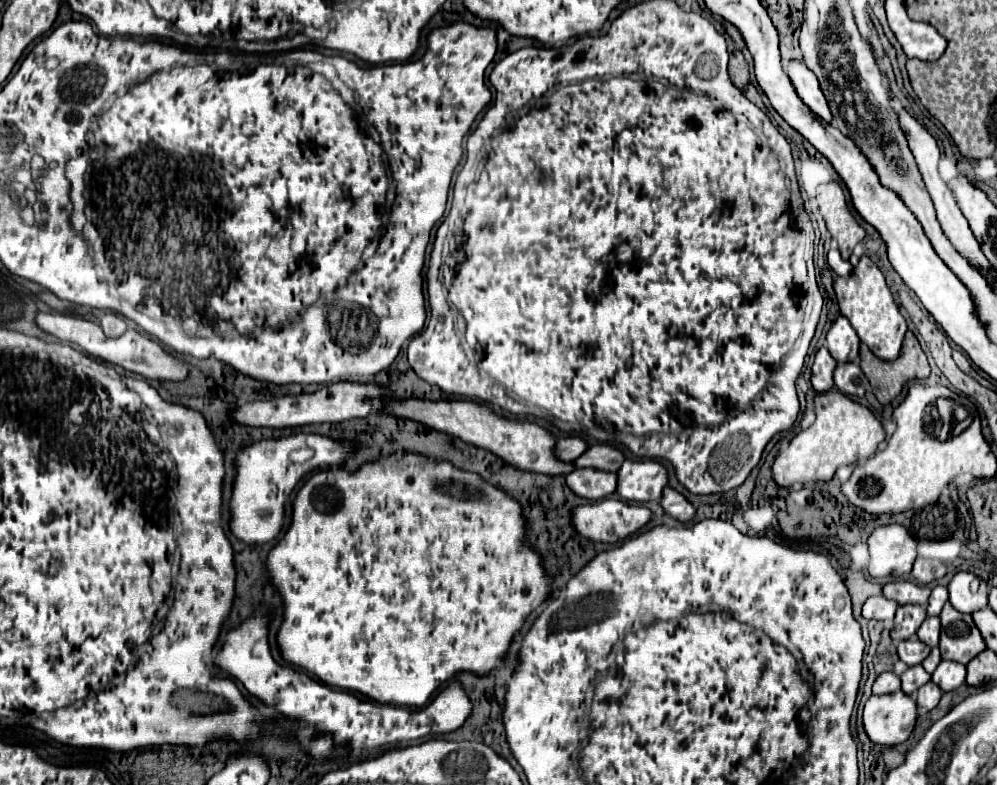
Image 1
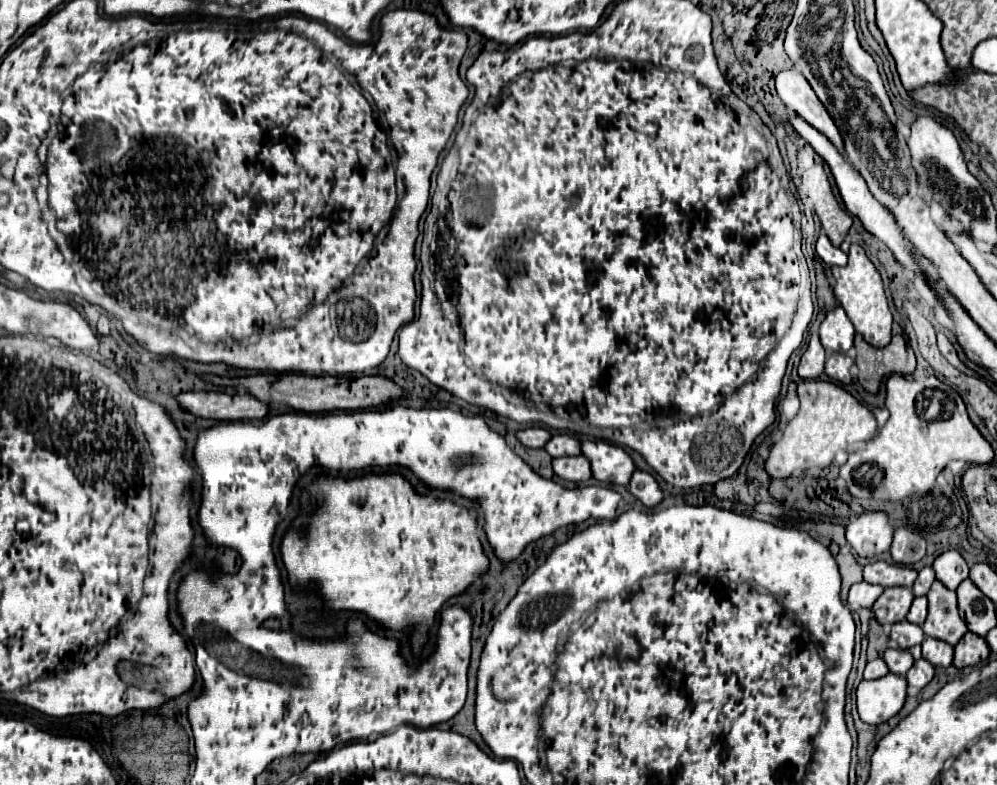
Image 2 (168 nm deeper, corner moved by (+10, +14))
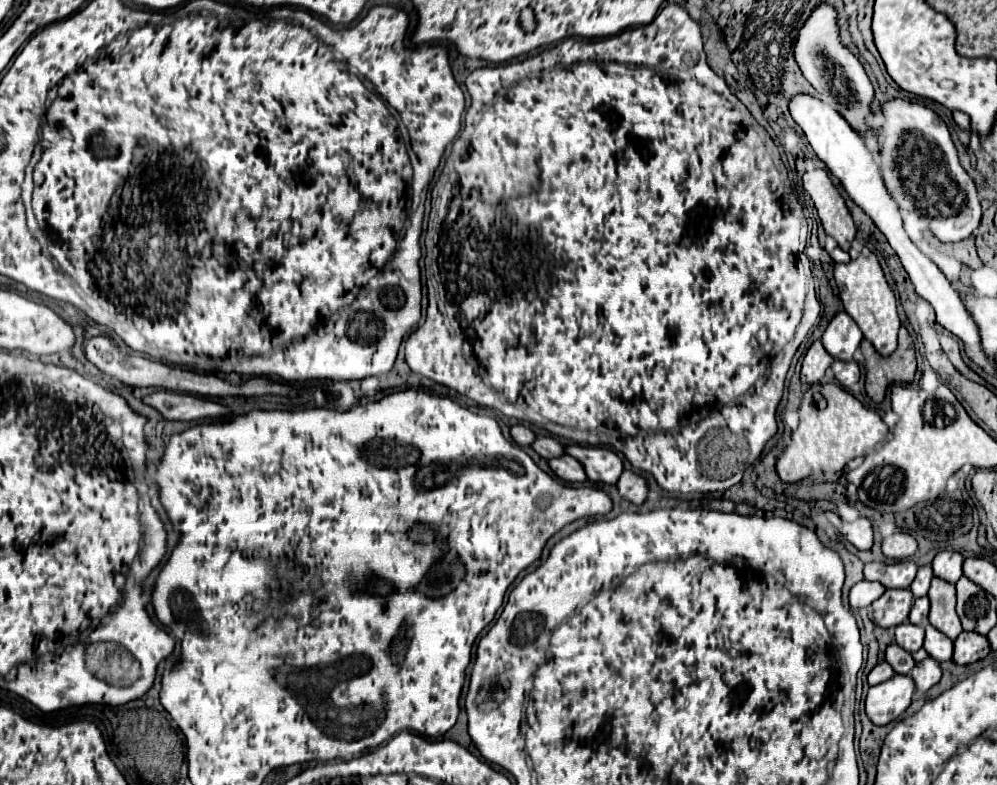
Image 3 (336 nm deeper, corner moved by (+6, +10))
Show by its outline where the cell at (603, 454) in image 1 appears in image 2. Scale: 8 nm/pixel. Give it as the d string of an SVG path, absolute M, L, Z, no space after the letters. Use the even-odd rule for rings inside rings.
M561 432L561 434L555 434L545 450L553 456L553 458L559 458L559 456L581 456L581 440L569 432Z

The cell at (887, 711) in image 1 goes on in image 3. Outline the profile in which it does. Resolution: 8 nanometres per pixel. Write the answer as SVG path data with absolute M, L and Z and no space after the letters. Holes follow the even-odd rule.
M895 674L891 680L885 680L883 684L877 684L869 688L867 700L865 700L865 712L871 718L873 724L885 726L899 718L911 704L915 686L913 678Z

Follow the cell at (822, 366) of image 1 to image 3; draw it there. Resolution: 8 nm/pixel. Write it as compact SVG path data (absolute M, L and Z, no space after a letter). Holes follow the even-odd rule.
M815 340L811 344L811 348L807 350L807 354L803 356L801 382L805 382L805 384L819 382L825 376L825 370L831 366L831 362L833 362L833 356L827 354L821 340Z

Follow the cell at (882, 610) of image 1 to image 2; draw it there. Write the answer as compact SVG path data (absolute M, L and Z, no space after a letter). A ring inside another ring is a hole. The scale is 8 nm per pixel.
M857 582L849 590L849 606L853 606L853 608L861 608L861 606L871 608L873 602L881 596L881 592L883 592L881 586L873 586L869 582Z

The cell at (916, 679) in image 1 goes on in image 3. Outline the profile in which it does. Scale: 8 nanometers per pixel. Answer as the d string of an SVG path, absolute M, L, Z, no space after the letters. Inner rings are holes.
M897 644L887 646L887 662L893 666L893 670L897 674L909 674L911 668L915 666L913 656L907 650L903 650L901 646L897 646Z

